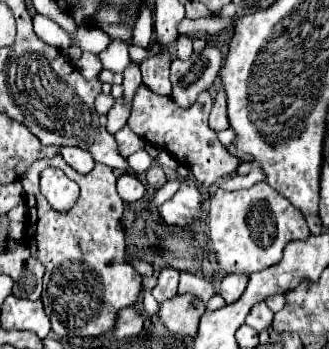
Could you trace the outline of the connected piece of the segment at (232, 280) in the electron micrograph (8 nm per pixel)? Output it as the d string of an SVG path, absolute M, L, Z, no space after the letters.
M225 275L219 285L219 295L225 299L225 303L233 303L241 297L243 289L247 287L247 277L239 275Z

